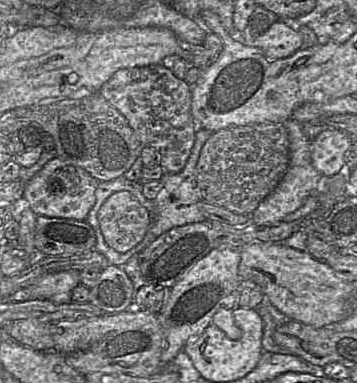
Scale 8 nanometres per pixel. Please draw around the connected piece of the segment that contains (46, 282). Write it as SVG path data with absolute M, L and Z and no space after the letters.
M66 270L46 274L29 286L29 299L49 300L54 304L70 303L72 290L80 284L79 273Z

